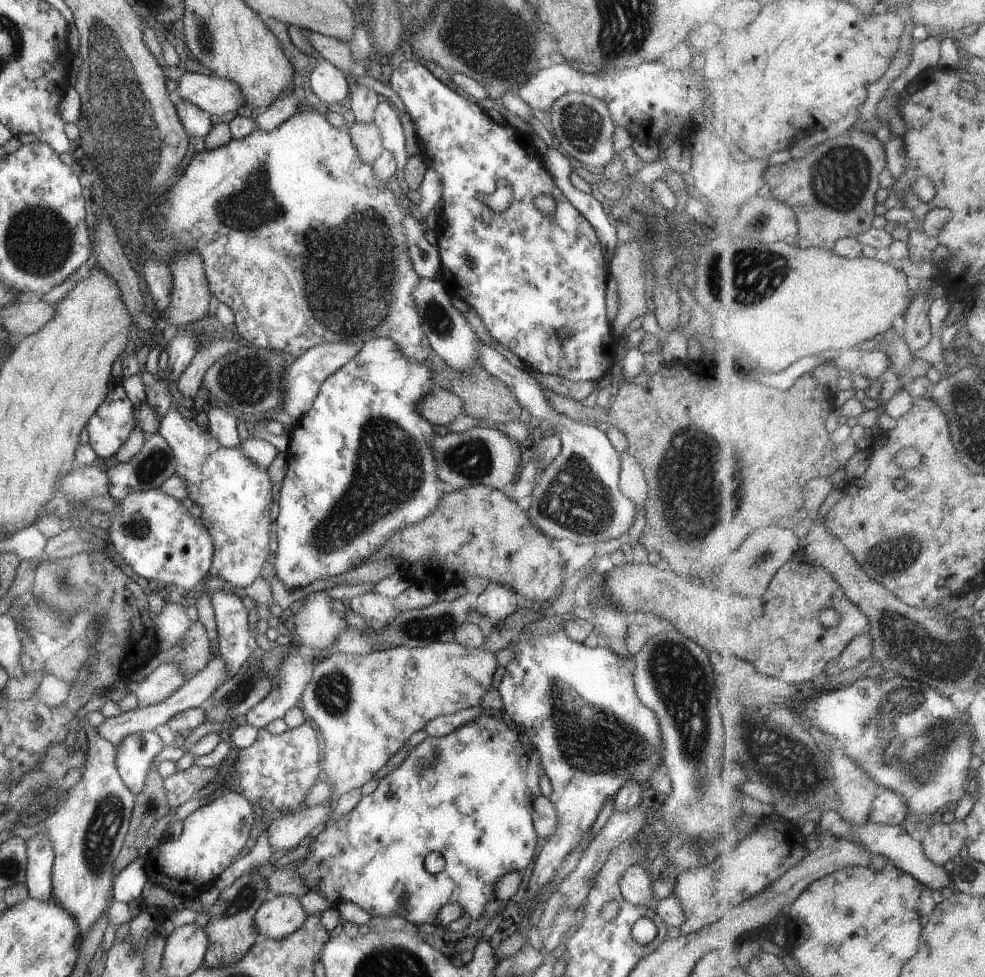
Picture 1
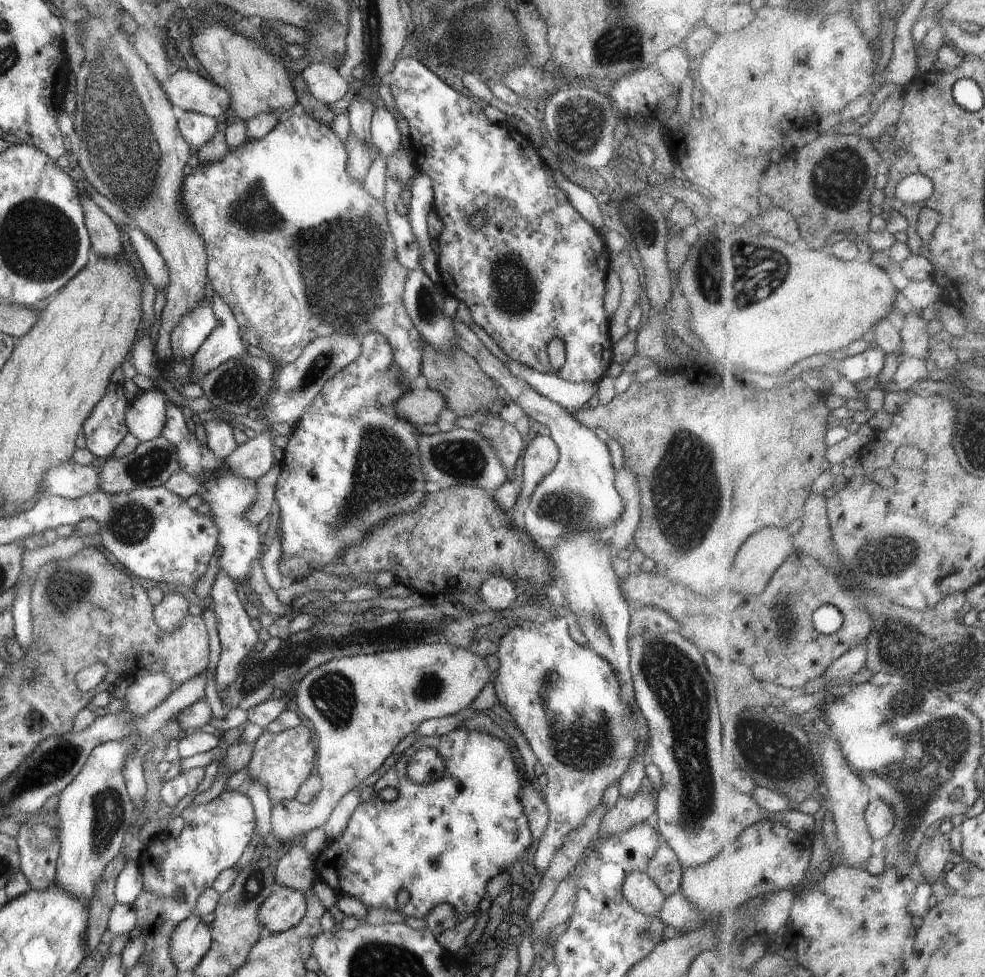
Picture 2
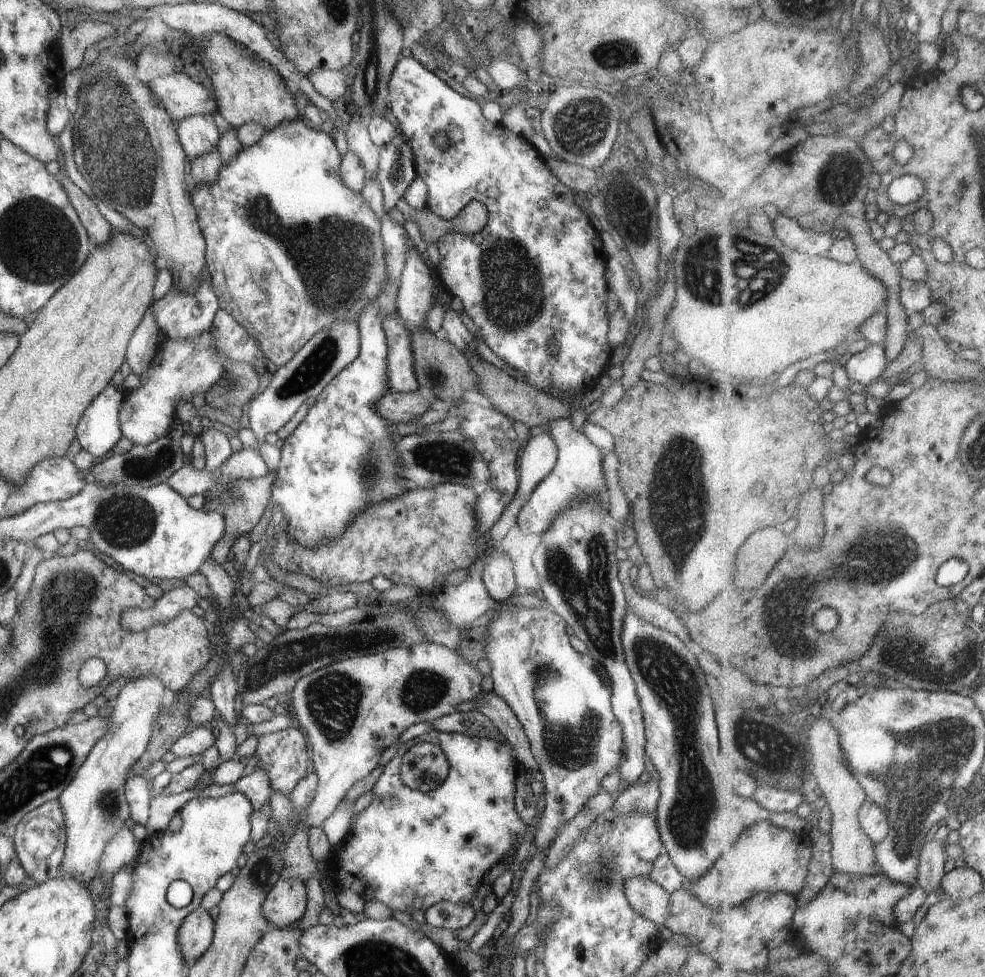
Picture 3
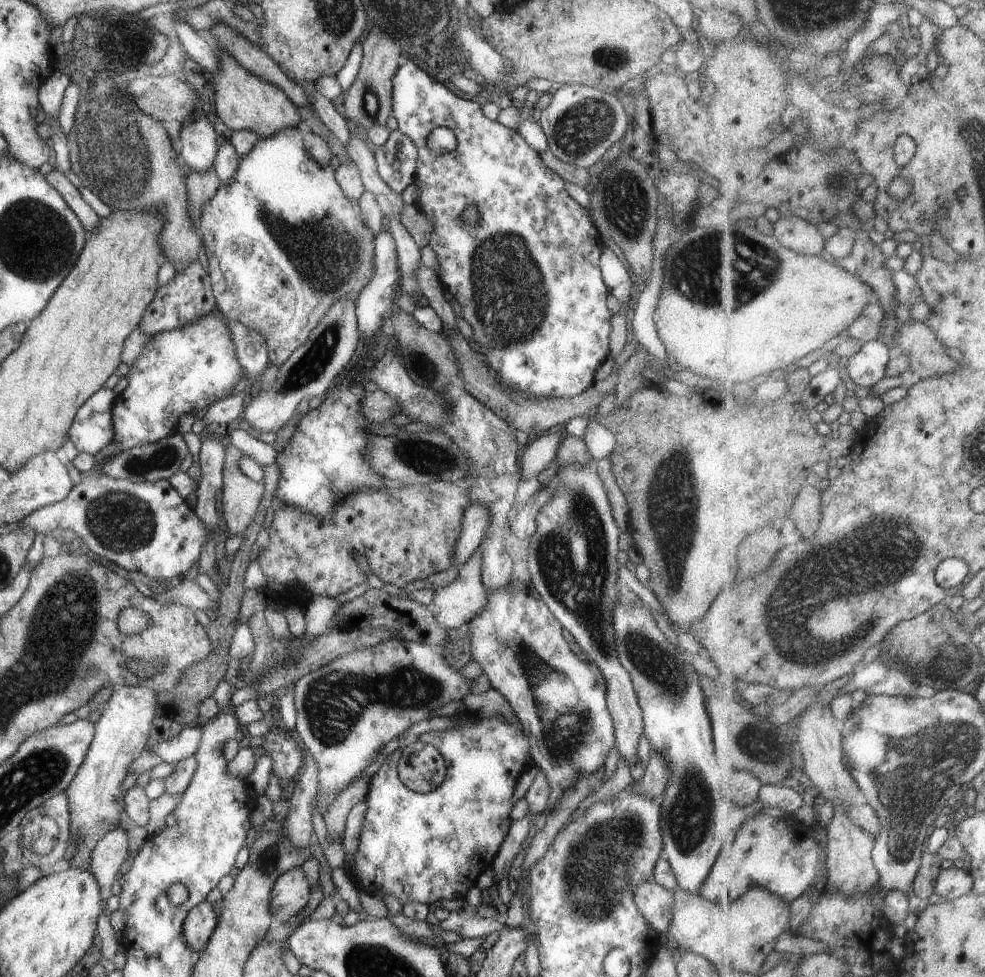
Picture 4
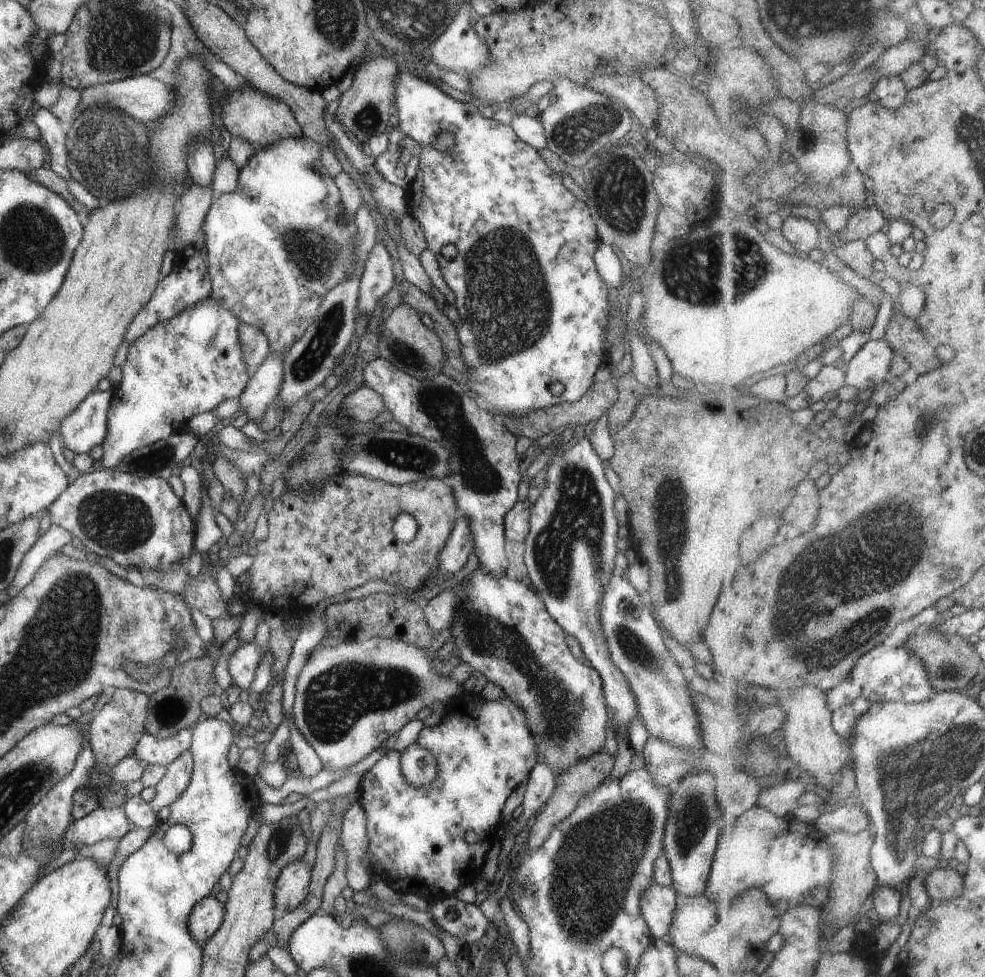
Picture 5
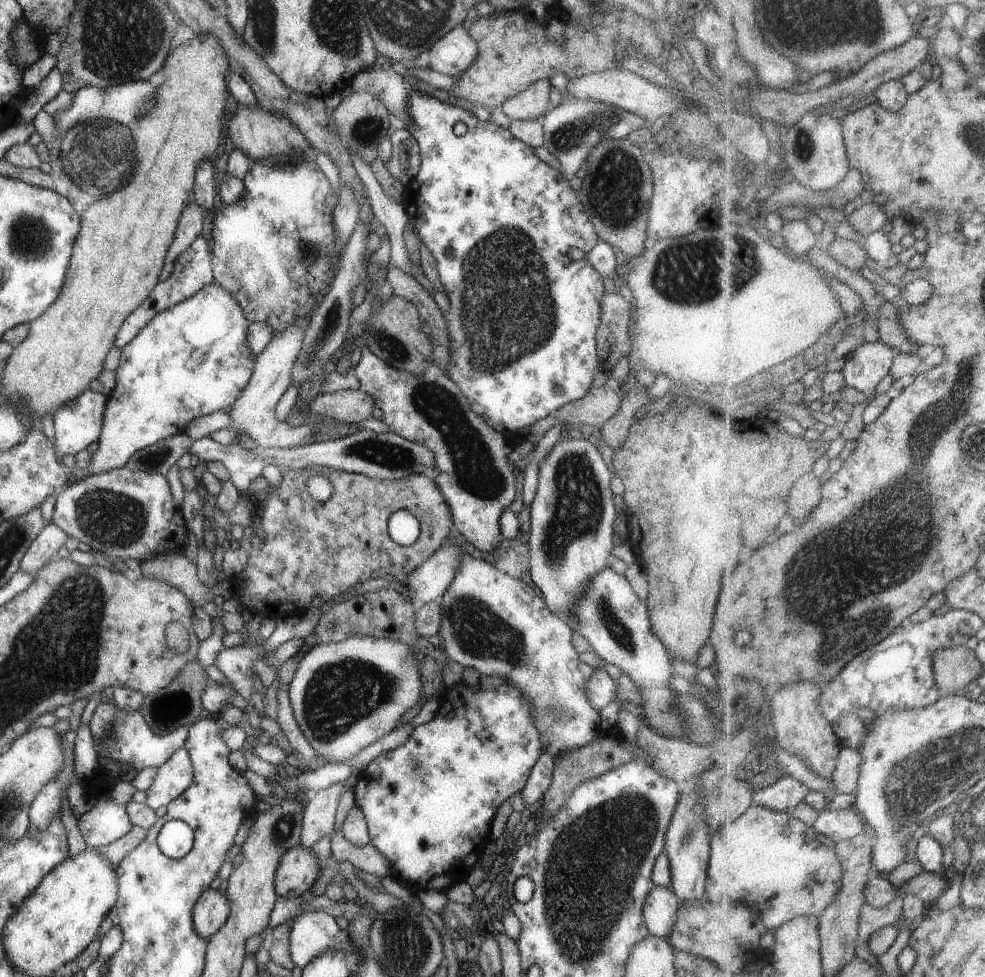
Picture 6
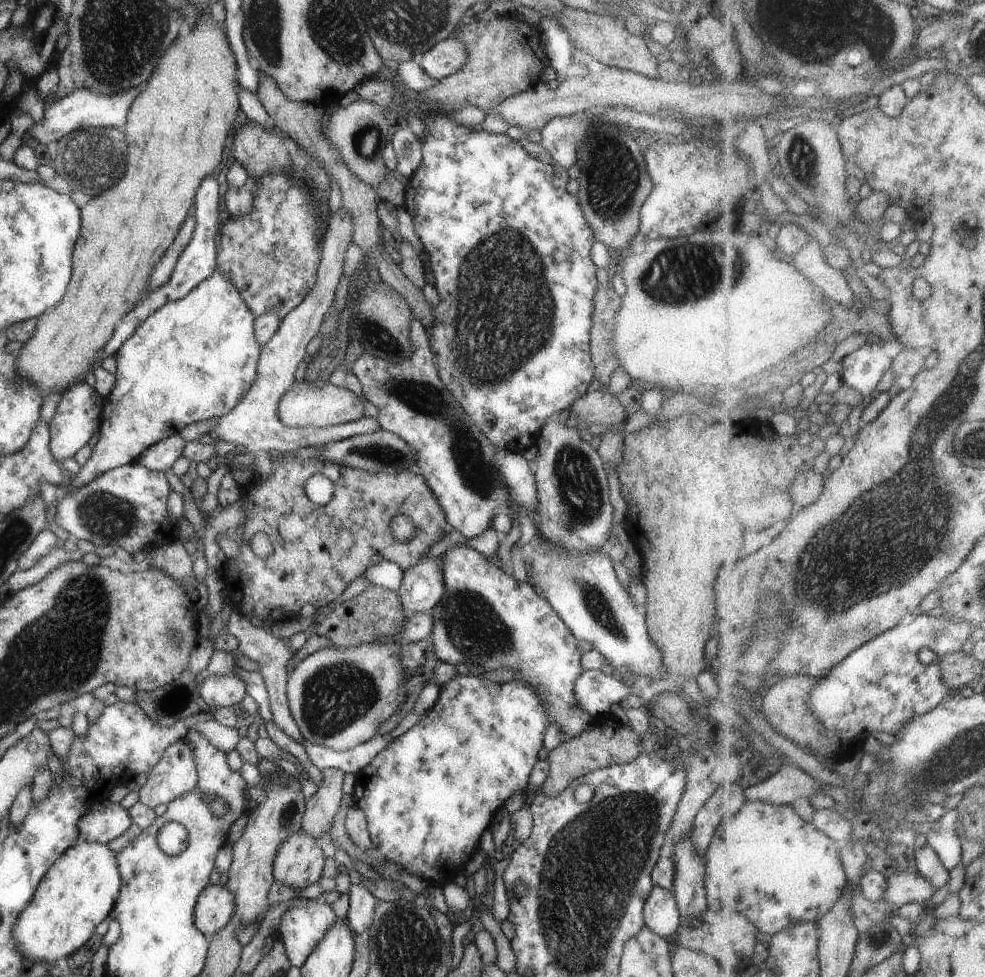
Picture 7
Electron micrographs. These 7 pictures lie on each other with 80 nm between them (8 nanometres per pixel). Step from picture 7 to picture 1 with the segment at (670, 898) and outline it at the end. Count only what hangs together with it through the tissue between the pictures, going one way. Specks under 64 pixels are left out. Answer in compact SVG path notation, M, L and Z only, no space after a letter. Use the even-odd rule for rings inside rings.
M642 864L629 866L621 874L619 889L623 900L637 908L653 910L653 905L658 901L653 898L651 882Z

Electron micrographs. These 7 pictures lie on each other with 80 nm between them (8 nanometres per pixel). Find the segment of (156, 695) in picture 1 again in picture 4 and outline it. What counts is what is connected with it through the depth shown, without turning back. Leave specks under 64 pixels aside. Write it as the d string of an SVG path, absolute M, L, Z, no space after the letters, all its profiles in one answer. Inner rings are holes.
M120 686L103 704L101 716L94 722L94 735L83 762L64 790L69 807L68 834L74 837L76 848L66 866L89 869L90 852L97 841L125 822L122 780L129 763L142 753L147 744L157 702L155 694L146 686Z

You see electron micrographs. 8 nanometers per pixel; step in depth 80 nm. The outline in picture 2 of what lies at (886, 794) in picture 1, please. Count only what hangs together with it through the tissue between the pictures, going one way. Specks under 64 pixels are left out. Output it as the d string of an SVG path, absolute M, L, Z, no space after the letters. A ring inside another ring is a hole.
M873 796L865 811L865 818L873 838L885 841L895 828L897 815L893 805L883 797Z

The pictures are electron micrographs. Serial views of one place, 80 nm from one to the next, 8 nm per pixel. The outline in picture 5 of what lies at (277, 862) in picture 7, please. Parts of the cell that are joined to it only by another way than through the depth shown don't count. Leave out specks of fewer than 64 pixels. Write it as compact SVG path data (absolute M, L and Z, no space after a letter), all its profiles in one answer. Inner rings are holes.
M302 858L287 863L277 875L273 887L276 913L286 913L294 909L308 893L310 868Z

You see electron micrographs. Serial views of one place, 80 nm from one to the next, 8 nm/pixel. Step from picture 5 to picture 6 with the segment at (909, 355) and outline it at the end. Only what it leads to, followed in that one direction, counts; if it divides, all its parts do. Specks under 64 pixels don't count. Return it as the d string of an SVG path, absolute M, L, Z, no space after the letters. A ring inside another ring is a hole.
M885 301L879 310L877 320L879 340L889 345L897 352L908 355L917 355L919 344L913 340L913 336L908 337L908 332L900 319L900 308L892 302Z

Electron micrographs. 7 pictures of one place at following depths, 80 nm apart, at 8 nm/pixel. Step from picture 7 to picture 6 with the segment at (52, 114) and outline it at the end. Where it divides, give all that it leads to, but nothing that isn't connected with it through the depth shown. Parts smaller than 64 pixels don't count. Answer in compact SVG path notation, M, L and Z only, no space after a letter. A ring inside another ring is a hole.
M145 80L125 82L125 84L118 82L118 84L104 89L91 85L82 86L73 92L74 97L71 104L64 111L54 114L53 118L58 133L63 134L70 126L93 119L115 120L121 124L137 122L137 114L143 114L149 106L153 106L153 92L155 92L155 86L151 82L145 82Z

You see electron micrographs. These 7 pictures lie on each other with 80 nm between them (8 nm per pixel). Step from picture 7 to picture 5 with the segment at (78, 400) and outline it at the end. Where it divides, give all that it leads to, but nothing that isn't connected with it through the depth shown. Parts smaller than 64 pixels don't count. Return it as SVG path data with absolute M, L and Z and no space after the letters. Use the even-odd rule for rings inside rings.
M111 390L93 391L77 408L60 420L57 434L61 446L77 453L87 453L93 446L104 442L106 414L112 397Z

